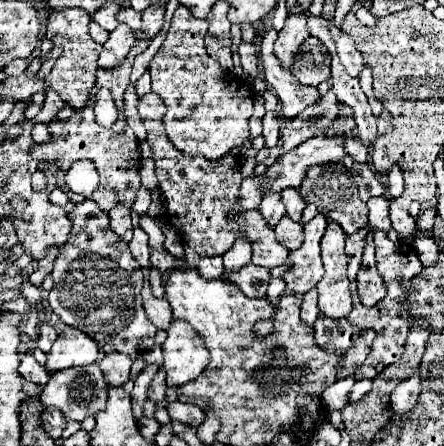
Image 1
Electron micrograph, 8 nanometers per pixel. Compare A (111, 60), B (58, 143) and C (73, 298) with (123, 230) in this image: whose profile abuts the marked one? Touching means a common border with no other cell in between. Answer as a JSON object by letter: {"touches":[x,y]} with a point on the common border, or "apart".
{"A":"apart","B":{"touches":[118,203]},"C":{"touches":[115,231]}}

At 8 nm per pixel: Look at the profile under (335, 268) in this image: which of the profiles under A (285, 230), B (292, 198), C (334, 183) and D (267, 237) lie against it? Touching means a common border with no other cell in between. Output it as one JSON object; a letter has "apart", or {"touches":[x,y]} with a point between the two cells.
{"A":"apart","B":"apart","C":{"touches":[339,225]},"D":"apart"}

